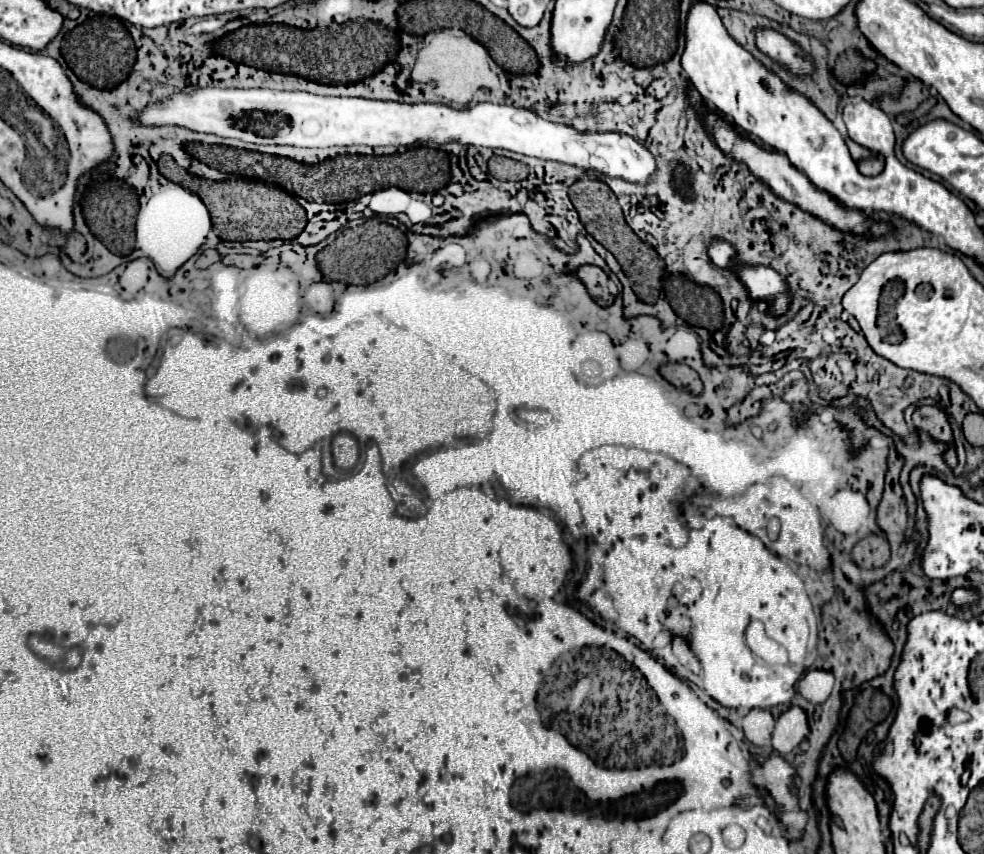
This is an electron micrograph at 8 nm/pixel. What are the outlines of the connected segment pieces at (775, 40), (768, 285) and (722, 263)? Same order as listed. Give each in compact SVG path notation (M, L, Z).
M759 30L757 46L761 52L789 68L793 74L809 74L813 68L811 58L805 56L797 44L793 44L789 38L775 30Z
M741 266L735 270L749 290L751 300L763 300L771 306L775 316L783 314L789 306L789 290L785 280L767 266Z
M715 240L711 244L711 250L709 250L709 258L713 260L715 266L719 268L729 268L733 262L735 262L735 250L729 242L723 242L723 240Z

